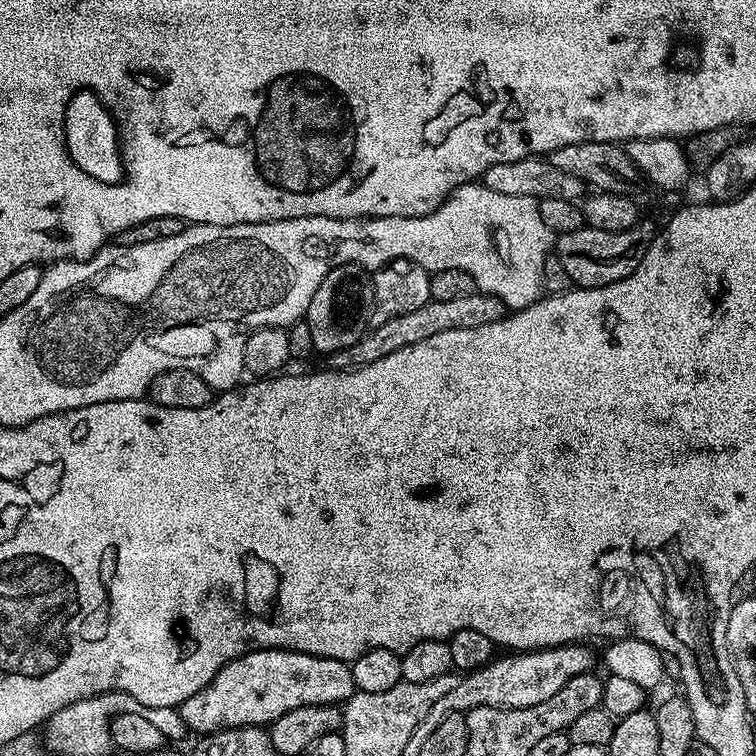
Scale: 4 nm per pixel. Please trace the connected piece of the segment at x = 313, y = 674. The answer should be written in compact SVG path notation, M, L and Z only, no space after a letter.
M262 648L222 666L206 687L186 698L178 709L189 733L211 734L223 728L267 726L282 718L286 710L298 710L298 706L340 706L355 691L352 669L343 660L288 652L284 648Z

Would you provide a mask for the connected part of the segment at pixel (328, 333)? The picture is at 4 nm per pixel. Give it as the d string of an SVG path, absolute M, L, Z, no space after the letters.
M343 264L329 270L318 290L314 290L314 298L310 298L306 317L316 352L331 354L354 347L369 331L371 311L372 281L365 269L359 264Z

